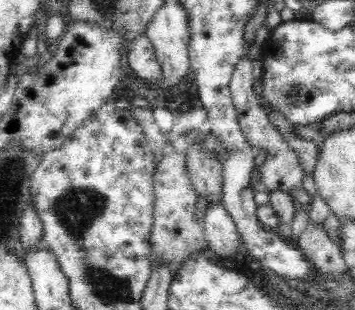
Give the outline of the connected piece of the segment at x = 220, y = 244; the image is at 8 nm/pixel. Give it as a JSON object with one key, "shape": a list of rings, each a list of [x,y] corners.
{"shape":[[[223,203],[208,205],[203,232],[206,248],[214,253],[214,258],[232,258],[239,254],[242,244],[234,222]]]}

